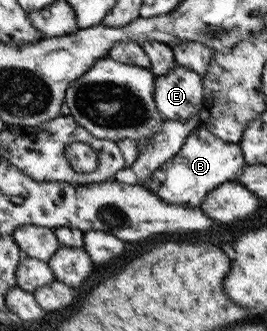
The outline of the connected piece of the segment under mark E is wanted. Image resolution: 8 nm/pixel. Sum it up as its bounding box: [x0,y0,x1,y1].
[153,65,202,120]

